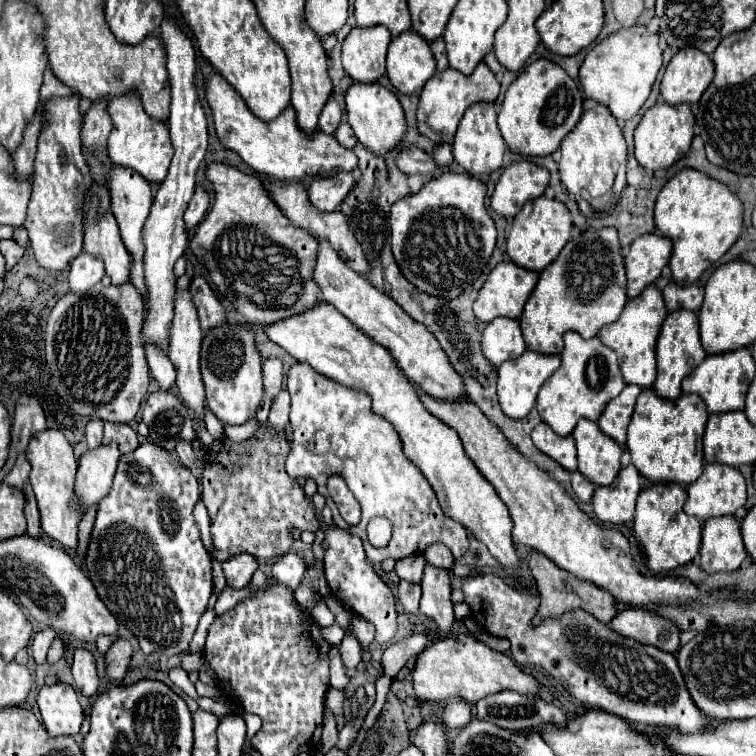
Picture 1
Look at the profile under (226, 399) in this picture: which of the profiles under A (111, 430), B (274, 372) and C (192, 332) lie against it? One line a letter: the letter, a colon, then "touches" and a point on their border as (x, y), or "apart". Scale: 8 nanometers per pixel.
A: apart
B: touches (262, 377)
C: touches (201, 372)

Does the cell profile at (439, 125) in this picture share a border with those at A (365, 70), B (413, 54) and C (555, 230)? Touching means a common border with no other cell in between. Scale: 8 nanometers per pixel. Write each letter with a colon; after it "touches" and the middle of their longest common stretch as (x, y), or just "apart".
A: apart
B: touches (428, 79)
C: apart

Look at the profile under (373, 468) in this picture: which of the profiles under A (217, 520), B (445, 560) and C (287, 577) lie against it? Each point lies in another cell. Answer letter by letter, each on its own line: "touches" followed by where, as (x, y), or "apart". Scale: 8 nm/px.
A: touches (285, 467)
B: touches (443, 545)
C: apart

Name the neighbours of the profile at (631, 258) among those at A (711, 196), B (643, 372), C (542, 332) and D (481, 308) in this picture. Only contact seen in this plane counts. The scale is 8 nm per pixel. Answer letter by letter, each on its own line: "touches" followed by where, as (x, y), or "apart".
A: touches (672, 244)
B: touches (642, 291)
C: touches (626, 275)
D: apart

